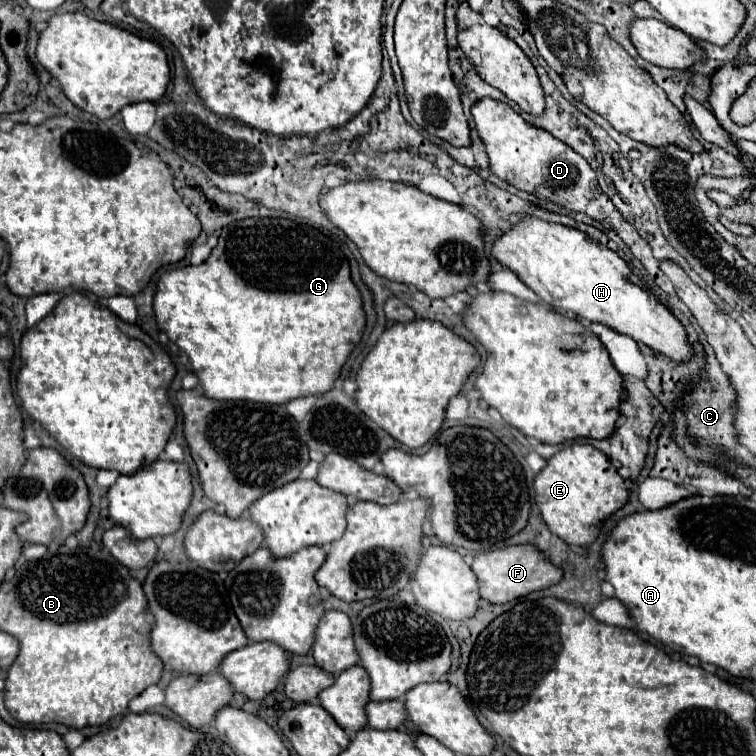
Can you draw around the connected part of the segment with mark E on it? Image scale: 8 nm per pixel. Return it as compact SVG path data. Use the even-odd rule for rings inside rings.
M572 444L546 460L546 466L534 478L536 506L552 534L570 546L588 546L606 516L616 512L628 500L622 476L610 458L588 444Z

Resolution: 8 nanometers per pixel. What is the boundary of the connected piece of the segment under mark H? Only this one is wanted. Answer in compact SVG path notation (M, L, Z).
M522 214L518 222L512 222L506 230L502 230L490 252L554 310L568 310L584 320L606 324L668 356L670 360L690 356L686 332L670 310L664 308L654 294L642 288L640 278L616 252L586 236L578 228Z

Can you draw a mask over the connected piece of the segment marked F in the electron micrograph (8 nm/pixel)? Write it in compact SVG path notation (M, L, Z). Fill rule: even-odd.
M508 546L492 552L482 552L472 560L472 572L478 578L480 596L492 604L504 604L514 598L526 596L530 592L548 588L550 584L558 584L562 578L562 570L552 566L552 580L550 580L550 562L540 558L538 548L526 546Z

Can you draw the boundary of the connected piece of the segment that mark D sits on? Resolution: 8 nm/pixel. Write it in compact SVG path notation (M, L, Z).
M484 98L472 106L472 116L476 122L478 136L486 144L492 174L496 174L504 182L516 186L518 190L524 190L538 198L560 204L566 210L584 212L586 216L600 222L606 230L614 230L626 242L630 252L644 264L644 268L654 278L654 282L666 294L676 294L672 282L658 268L658 260L654 258L648 242L644 238L640 238L640 234L632 228L632 224L628 224L622 218L622 214L614 208L610 198L600 190L594 170L580 154L576 154L572 148L568 148L564 142L550 136L548 132L542 132L540 128L534 128L532 124L528 124L520 114L516 114L504 102Z

